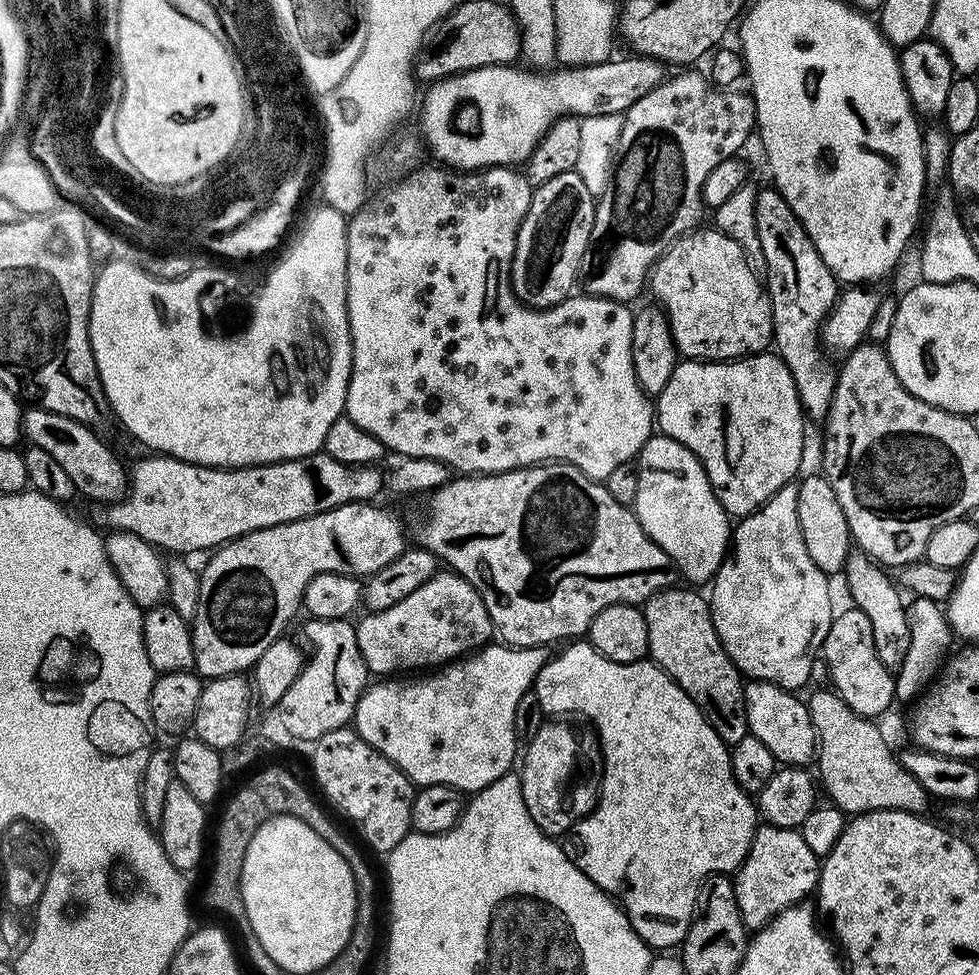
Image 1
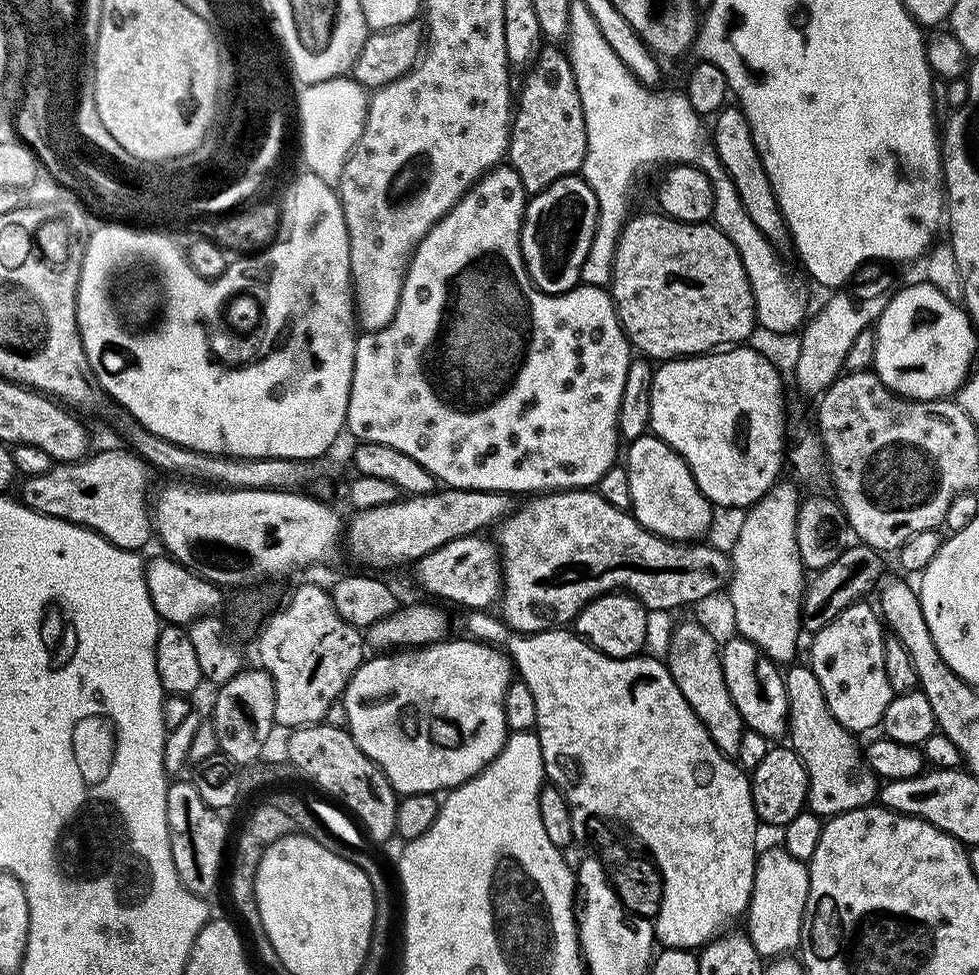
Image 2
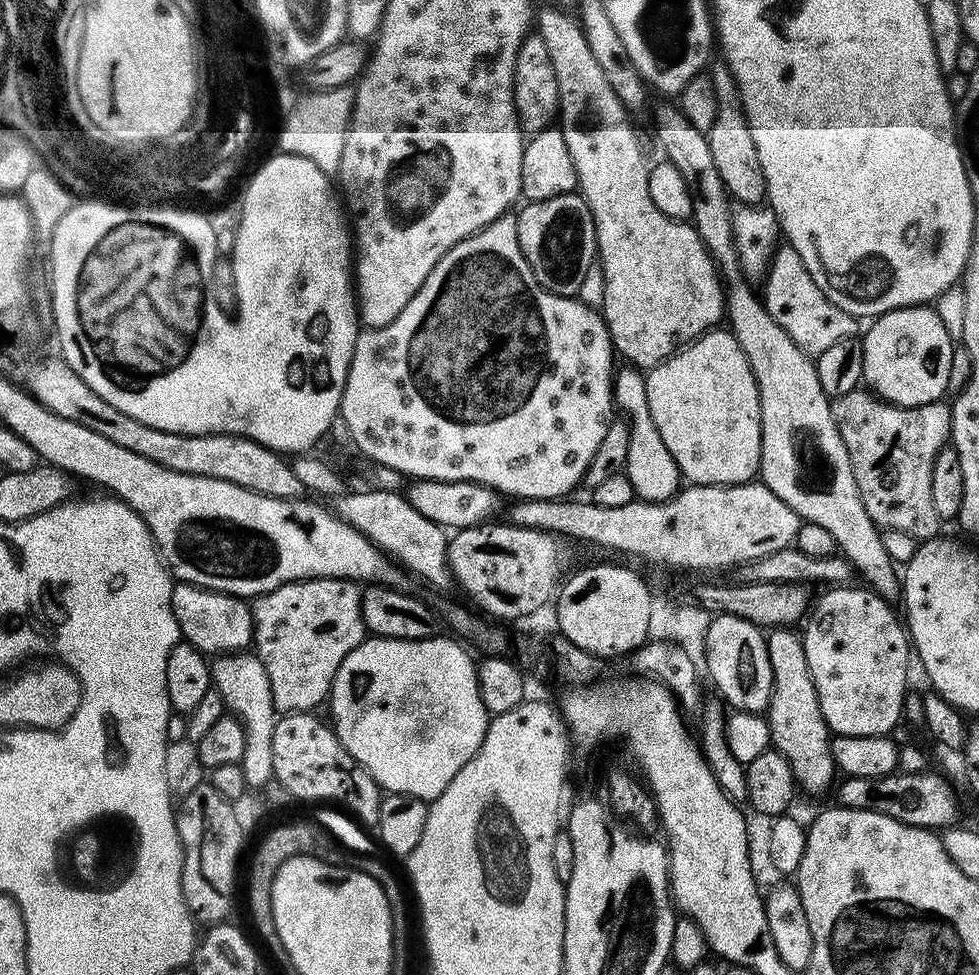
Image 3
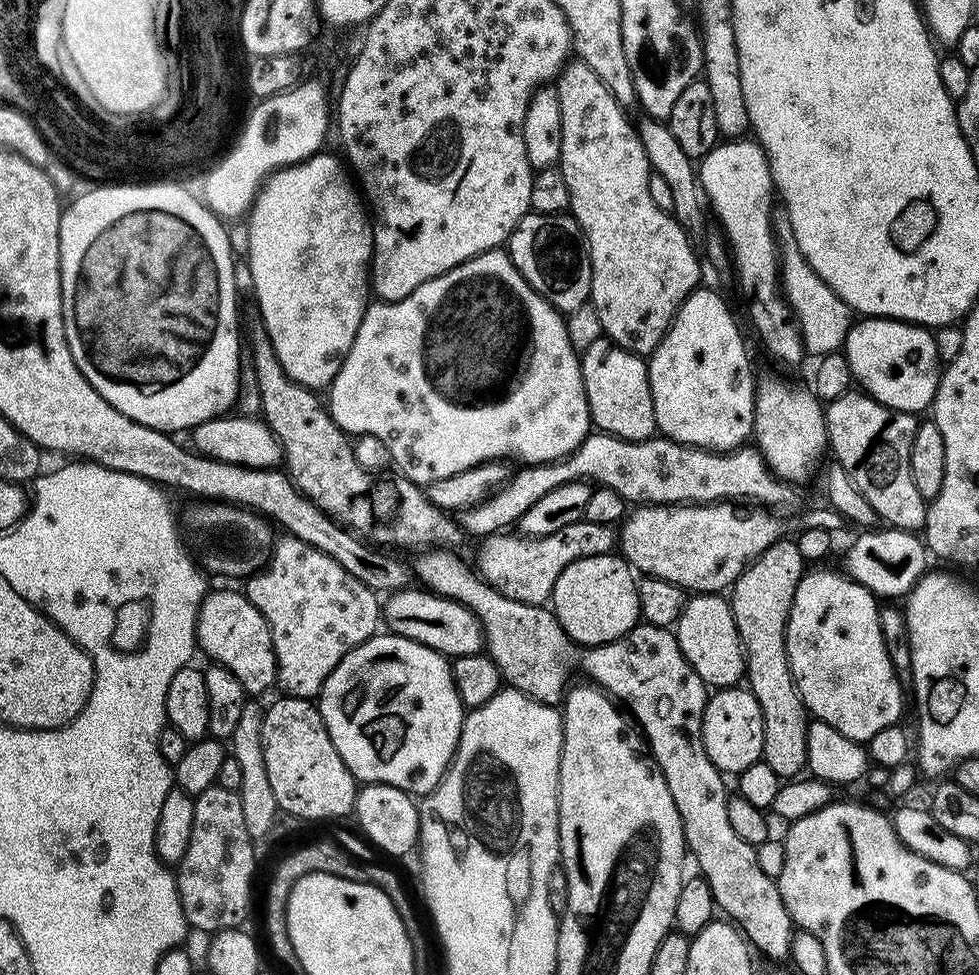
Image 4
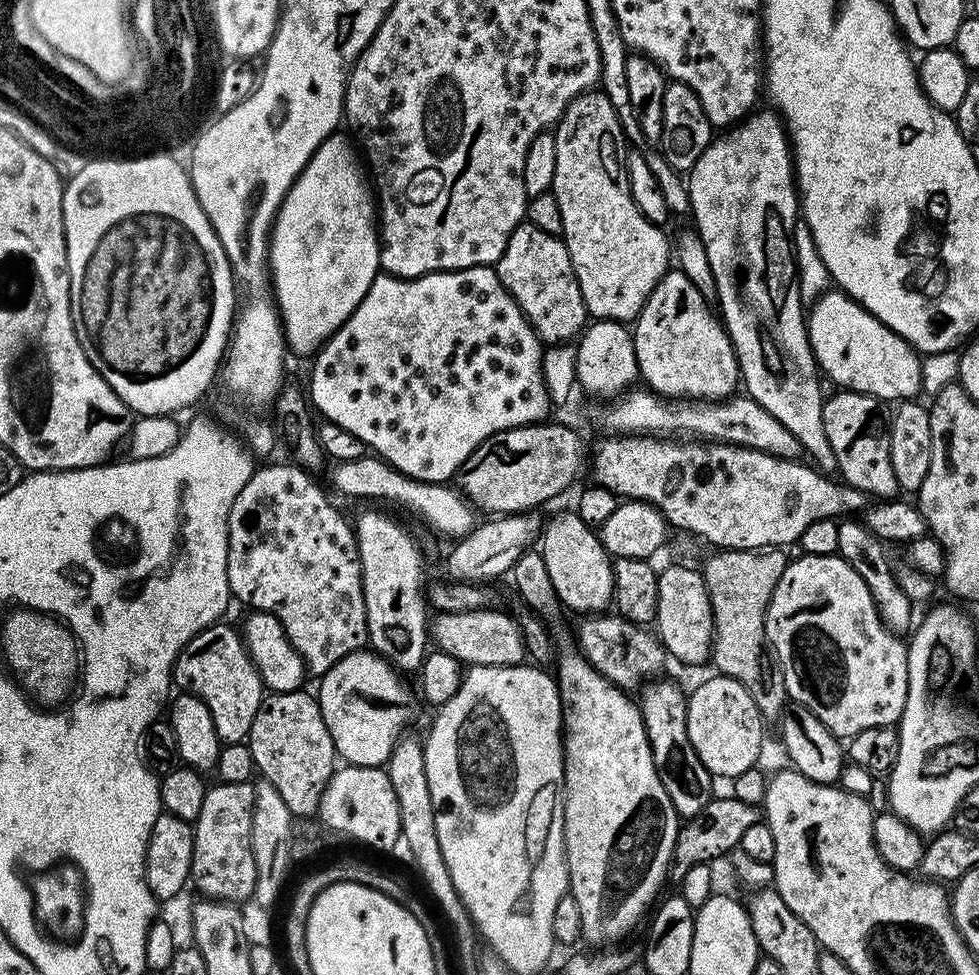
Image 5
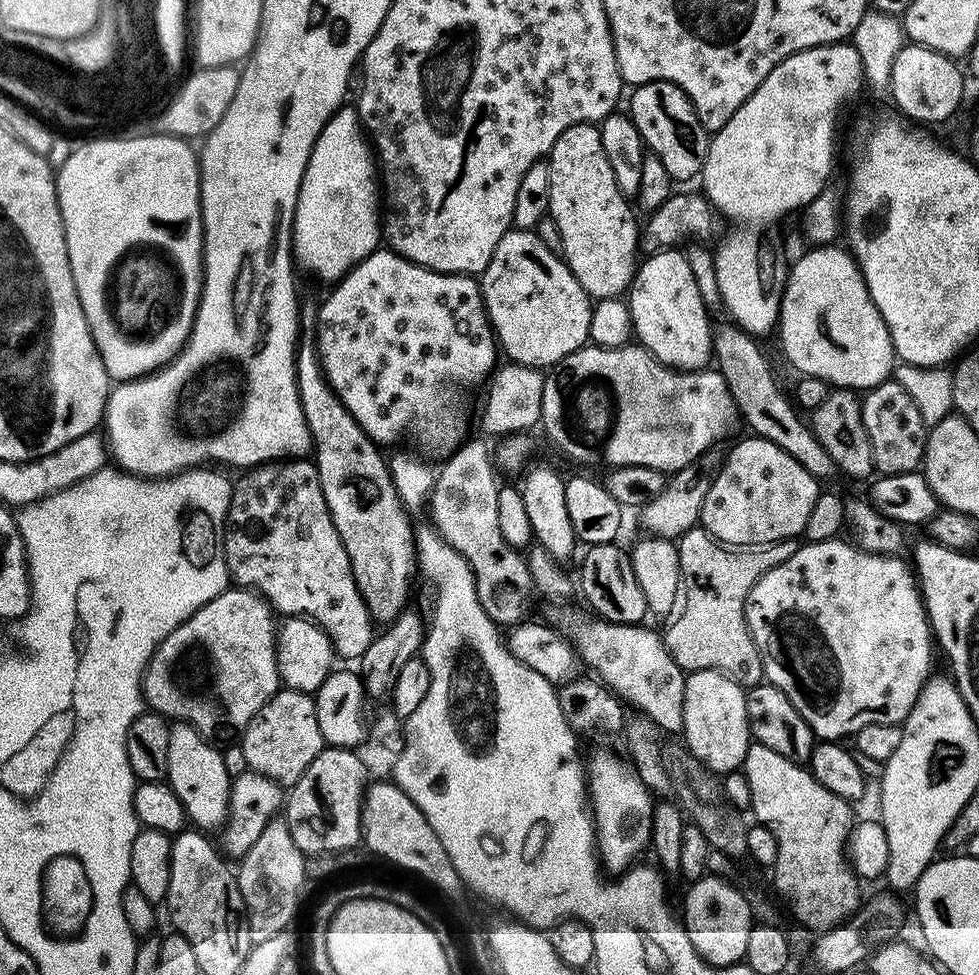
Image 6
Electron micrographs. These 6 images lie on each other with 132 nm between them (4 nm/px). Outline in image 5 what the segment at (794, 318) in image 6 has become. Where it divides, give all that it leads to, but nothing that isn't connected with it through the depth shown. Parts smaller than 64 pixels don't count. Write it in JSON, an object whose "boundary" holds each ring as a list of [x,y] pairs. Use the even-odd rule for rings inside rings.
{"boundary":[[[828,290],[811,305],[806,316],[808,341],[816,355],[819,371],[841,389],[849,392],[867,392],[881,402],[903,402],[921,395],[921,357],[915,348],[907,344],[901,336],[894,334],[878,318],[848,297],[845,292]]]}

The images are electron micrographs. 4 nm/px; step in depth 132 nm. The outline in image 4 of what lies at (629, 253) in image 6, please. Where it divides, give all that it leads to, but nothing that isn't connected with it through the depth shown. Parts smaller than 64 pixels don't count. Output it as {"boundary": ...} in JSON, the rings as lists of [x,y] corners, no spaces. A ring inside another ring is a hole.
{"boundary":[[[572,58],[560,69],[554,87],[562,110],[562,126],[560,127],[562,146],[560,147],[558,167],[566,182],[570,214],[578,222],[584,238],[584,246],[588,249],[591,306],[598,314],[598,322],[602,322],[602,333],[607,339],[613,340],[615,344],[622,346],[628,352],[635,352],[638,356],[647,357],[668,332],[668,327],[672,324],[672,319],[676,316],[680,303],[701,283],[700,260],[692,250],[691,242],[693,241],[684,231],[683,226],[675,220],[671,212],[662,210],[654,202],[654,198],[650,198],[650,182],[648,181],[650,167],[642,142],[637,136],[637,125],[633,121],[628,121],[629,113],[614,98],[614,94],[610,94],[610,90],[606,90],[606,86],[602,86],[602,78],[598,78],[598,74],[594,74],[594,70],[590,70],[590,66],[583,64],[579,58]]]}

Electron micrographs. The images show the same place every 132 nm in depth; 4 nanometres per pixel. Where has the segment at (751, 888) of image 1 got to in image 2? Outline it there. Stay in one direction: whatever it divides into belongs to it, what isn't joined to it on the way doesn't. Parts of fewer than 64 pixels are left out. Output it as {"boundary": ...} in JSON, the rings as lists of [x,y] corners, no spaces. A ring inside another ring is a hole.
{"boundary":[[[783,846],[768,848],[759,853],[754,870],[754,886],[746,913],[746,934],[762,958],[780,958],[800,947],[800,931],[804,925],[806,898],[810,890],[808,865]]]}

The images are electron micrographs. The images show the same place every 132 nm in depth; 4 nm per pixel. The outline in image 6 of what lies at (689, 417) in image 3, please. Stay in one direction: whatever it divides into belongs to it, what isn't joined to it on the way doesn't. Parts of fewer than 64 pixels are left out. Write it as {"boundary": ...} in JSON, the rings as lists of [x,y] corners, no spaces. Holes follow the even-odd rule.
{"boundary":[[[665,250],[651,253],[639,261],[636,275],[632,277],[632,287],[626,293],[626,303],[632,316],[632,331],[640,347],[645,348],[658,362],[667,368],[681,370],[700,370],[704,364],[713,359],[712,334],[713,325],[708,324],[710,310],[702,302],[702,294],[698,294],[698,282],[690,271],[687,255],[680,250]]]}

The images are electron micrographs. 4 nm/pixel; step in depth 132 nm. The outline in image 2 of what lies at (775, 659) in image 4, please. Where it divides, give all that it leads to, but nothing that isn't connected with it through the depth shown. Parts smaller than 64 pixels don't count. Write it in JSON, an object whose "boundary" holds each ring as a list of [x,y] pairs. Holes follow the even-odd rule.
{"boundary":[[[794,667],[784,672],[788,699],[786,736],[792,739],[790,747],[800,756],[808,775],[807,811],[827,818],[869,807],[878,796],[878,777],[864,761],[861,745],[856,745],[857,737],[830,714],[826,694],[822,694],[822,686],[818,686],[818,678],[814,678],[811,667]]]}

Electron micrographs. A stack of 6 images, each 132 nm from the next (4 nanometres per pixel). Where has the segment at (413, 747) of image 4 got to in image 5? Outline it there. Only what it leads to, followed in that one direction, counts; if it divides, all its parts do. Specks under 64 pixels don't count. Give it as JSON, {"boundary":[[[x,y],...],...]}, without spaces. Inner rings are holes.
{"boundary":[[[372,650],[351,652],[346,658],[339,660],[325,676],[319,677],[318,699],[322,718],[326,722],[326,730],[330,730],[330,738],[334,738],[337,757],[345,765],[358,767],[387,765],[391,752],[402,735],[400,727],[404,724],[403,710],[398,705],[392,704],[395,700],[402,699],[408,692],[407,686],[400,681],[400,678],[402,678],[401,673]]]}

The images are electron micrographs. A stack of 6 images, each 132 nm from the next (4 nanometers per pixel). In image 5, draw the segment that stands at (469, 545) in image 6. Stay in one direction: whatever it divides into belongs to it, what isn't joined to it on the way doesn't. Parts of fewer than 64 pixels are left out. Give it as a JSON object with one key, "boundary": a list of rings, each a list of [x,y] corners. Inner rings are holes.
{"boundary":[[[375,455],[360,456],[357,460],[344,460],[332,472],[332,484],[344,496],[365,496],[368,500],[393,500],[408,511],[421,516],[432,528],[444,536],[467,536],[478,524],[477,513],[467,496],[451,483],[427,484],[410,478]]]}

